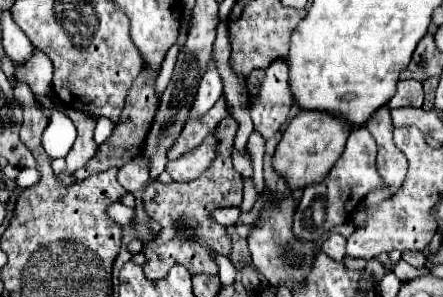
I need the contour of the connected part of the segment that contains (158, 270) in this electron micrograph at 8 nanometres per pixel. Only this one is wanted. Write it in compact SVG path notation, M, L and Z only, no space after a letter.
M226 117L216 127L216 159L208 171L204 171L198 179L190 183L168 183L162 185L158 181L150 181L144 189L146 199L146 213L162 225L162 231L156 239L148 241L144 247L146 255L146 277L148 279L164 279L174 263L184 263L184 267L196 275L218 275L218 265L210 257L210 249L228 255L230 253L230 235L226 235L224 227L210 221L210 213L218 207L226 205L240 205L242 203L242 177L236 173L232 165L232 145L234 135L238 131L238 121L234 117Z

